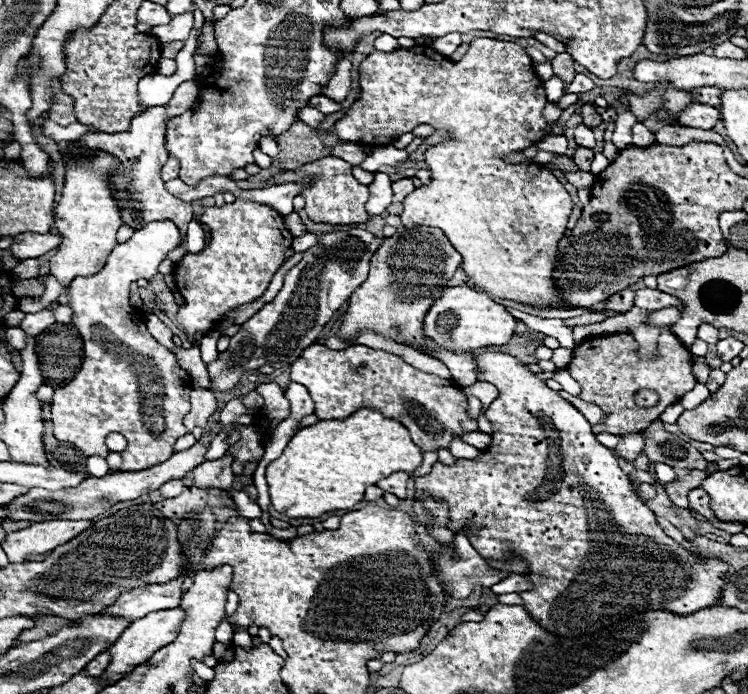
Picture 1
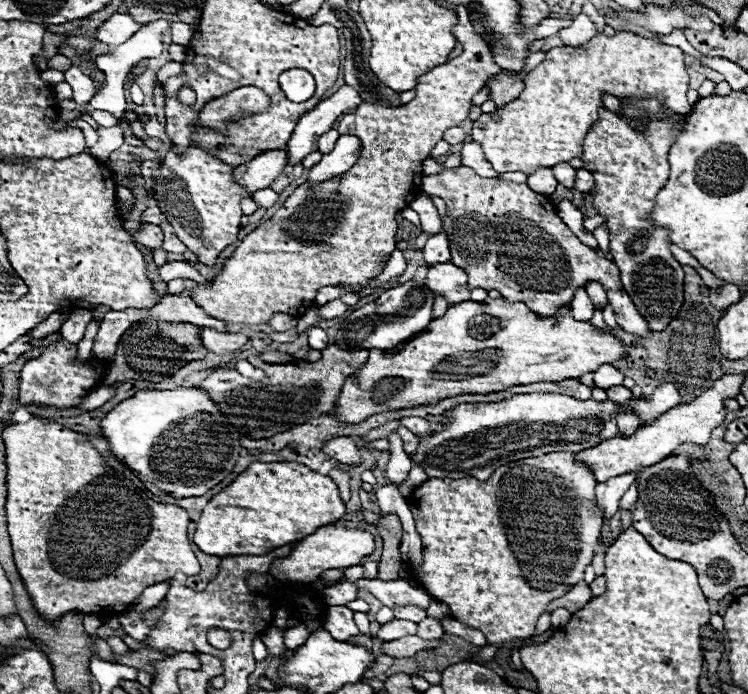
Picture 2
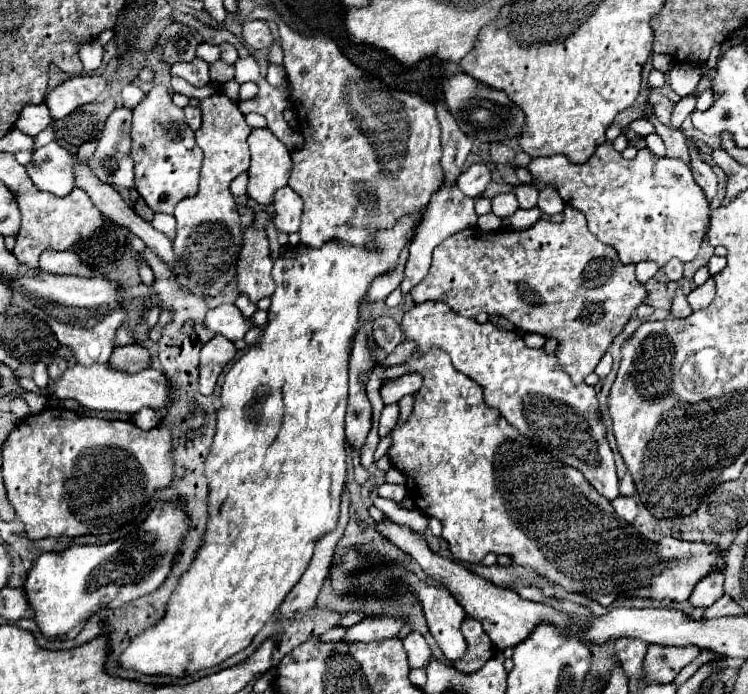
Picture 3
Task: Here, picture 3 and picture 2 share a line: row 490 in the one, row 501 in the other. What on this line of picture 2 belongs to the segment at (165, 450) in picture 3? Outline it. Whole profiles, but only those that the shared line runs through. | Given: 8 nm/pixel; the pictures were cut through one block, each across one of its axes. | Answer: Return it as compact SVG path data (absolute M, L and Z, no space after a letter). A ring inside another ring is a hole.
M32 416L26 424L10 424L2 434L8 464L6 516L14 562L36 612L44 620L58 622L70 610L98 616L124 612L144 588L166 582L176 574L194 576L194 566L200 564L188 542L186 528L190 518L186 510L154 502L134 488L130 480L104 464L86 434L72 432L54 422L44 424L40 416Z

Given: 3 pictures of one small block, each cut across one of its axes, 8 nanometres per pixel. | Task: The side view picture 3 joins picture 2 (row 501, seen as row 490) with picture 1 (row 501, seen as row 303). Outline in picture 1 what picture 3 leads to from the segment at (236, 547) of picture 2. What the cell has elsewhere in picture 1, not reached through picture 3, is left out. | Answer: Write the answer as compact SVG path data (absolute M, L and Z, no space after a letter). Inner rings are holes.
M362 408L344 420L320 420L294 434L280 458L266 468L272 506L288 518L318 518L326 512L352 508L364 498L368 486L388 478L394 472L412 474L422 464L422 450L412 442L406 426L392 418L384 418L378 410Z

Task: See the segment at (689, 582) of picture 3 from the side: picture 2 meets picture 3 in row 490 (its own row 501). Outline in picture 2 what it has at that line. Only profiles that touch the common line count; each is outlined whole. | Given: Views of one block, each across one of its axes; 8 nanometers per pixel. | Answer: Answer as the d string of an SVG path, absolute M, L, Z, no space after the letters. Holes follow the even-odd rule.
M550 452L550 454L538 456L538 458L524 458L524 460L510 462L506 466L498 468L486 482L480 482L472 476L466 476L460 480L430 478L422 486L414 488L412 494L408 496L408 506L414 514L416 530L422 536L422 544L424 544L424 552L422 552L424 564L420 570L410 570L410 576L414 576L418 580L418 584L428 594L432 594L436 600L448 604L450 612L456 620L464 622L470 628L484 632L488 644L504 644L504 642L510 642L516 638L532 638L536 620L540 618L540 614L544 612L548 602L554 598L560 598L562 594L566 594L566 590L570 590L574 584L578 584L584 578L586 566L592 562L592 558L596 554L596 548L600 544L602 518L604 518L604 510L598 508L598 504L596 504L596 484L598 482L594 482L594 474L590 474L590 468L584 462L578 462L574 452Z

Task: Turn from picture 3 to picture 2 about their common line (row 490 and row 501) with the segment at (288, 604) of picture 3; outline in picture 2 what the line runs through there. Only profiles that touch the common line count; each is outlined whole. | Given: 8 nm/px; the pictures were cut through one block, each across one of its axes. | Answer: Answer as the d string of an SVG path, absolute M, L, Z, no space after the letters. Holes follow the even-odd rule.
M332 468L332 470L328 472L328 476L330 476L330 478L334 480L334 484L338 486L340 498L342 498L344 502L348 502L348 500L350 500L350 476L348 476L346 472L338 470L338 468Z

